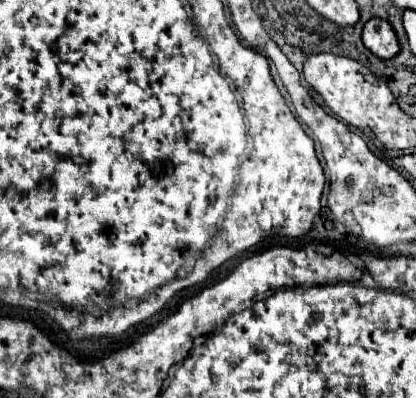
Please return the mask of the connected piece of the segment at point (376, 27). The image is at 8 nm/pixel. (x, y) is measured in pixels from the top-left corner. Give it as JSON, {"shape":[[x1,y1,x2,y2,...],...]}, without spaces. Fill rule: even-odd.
{"shape":[[372,18,364,24,362,40,364,40,364,46,372,54,376,54,384,60,392,58,400,52,400,42,398,42,394,28,386,20,380,20,380,18]]}

